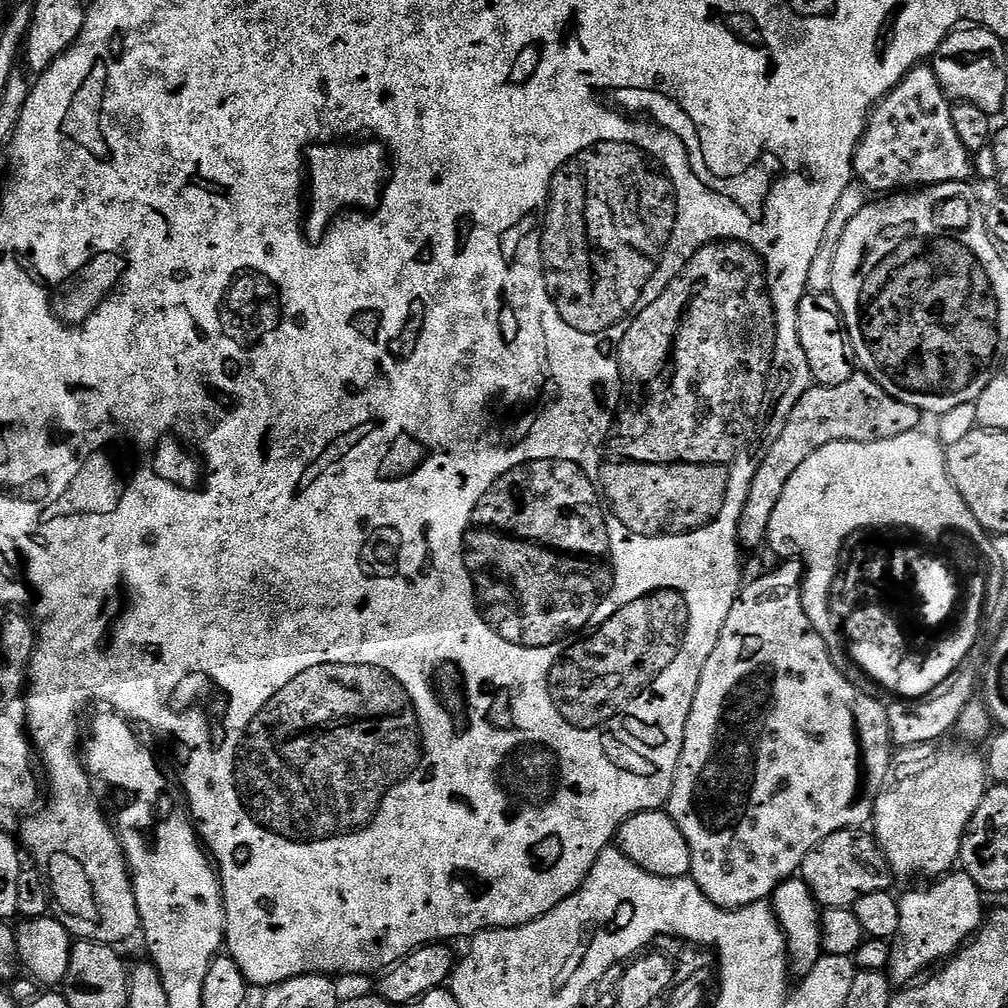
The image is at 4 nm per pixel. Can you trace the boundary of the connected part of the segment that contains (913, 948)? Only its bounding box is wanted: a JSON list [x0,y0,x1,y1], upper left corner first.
[886,870,986,985]

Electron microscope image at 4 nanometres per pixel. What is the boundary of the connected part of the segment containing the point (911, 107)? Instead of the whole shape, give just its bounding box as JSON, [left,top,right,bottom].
[852,63,974,194]

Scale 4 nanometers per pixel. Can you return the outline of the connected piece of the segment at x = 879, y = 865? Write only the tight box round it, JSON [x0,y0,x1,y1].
[799,828,894,909]

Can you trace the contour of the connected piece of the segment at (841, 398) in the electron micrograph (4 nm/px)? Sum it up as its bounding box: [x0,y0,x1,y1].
[738,374,922,550]

